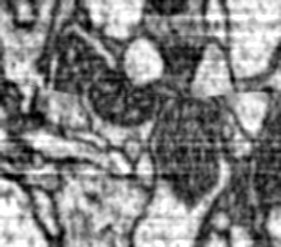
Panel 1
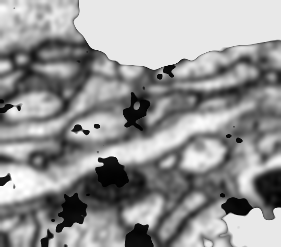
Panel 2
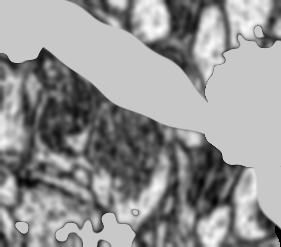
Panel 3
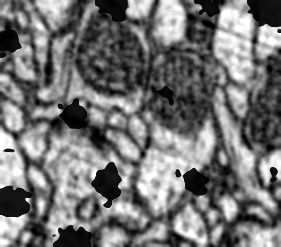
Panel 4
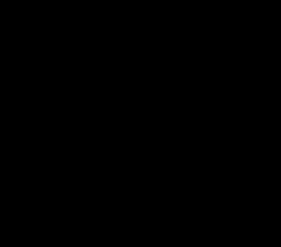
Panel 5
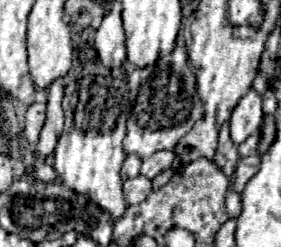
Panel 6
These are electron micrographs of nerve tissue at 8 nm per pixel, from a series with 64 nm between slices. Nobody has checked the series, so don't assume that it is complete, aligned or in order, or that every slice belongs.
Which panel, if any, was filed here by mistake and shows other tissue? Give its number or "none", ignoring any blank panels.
2

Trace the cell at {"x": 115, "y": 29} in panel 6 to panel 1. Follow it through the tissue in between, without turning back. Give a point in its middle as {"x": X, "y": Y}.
{"x": 144, "y": 64}

